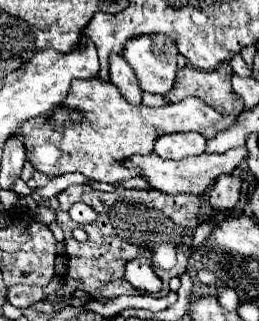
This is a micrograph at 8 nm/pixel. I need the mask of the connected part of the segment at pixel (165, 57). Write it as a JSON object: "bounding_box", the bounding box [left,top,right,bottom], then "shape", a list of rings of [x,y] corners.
{"bounding_box":[121,34,177,94],"shape":[[[143,34],[131,38],[121,56],[133,68],[143,92],[165,94],[177,74],[177,54],[177,46],[167,34]]]}

